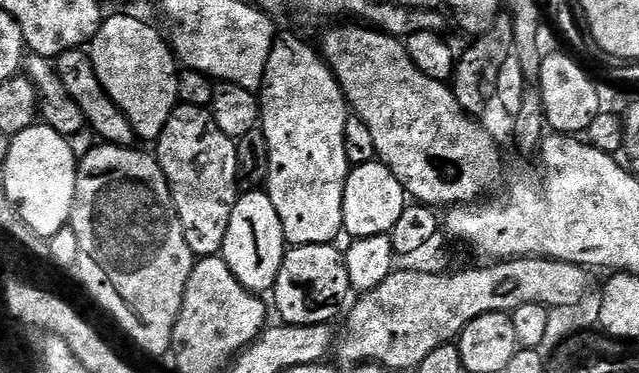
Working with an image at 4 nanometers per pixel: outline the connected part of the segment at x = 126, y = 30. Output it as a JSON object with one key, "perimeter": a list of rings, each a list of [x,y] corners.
{"perimeter":[[[108,16],[91,40],[89,52],[97,79],[101,79],[113,103],[117,103],[125,119],[129,119],[136,138],[140,142],[158,142],[165,123],[177,108],[177,58],[164,34],[162,37],[139,17]]]}

